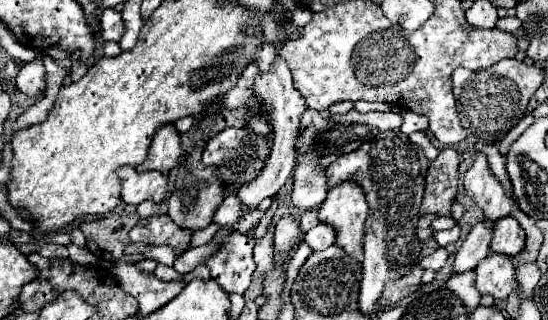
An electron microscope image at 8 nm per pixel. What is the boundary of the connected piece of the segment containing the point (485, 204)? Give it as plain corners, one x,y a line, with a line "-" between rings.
483,153
477,155
473,167
465,175
465,193
481,207
485,213
485,219
499,221
501,217
507,217
517,203
507,195
507,191
501,187
495,175
491,175
487,157

